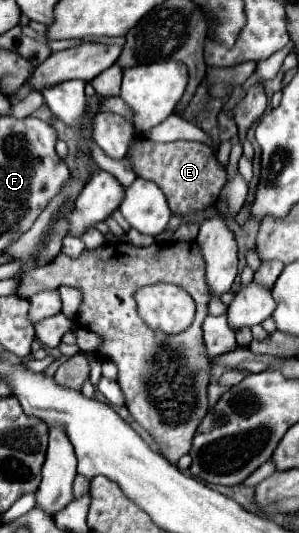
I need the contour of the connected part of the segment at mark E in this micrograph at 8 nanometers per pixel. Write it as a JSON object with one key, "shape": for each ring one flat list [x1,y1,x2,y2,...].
{"shape":[[136,137,130,143,130,149,124,157,134,169,136,177,154,181,166,195,168,205,174,215,194,215,208,209,214,199,218,199,224,183,226,169,218,163,212,147,194,141,176,141,176,143,154,143,144,137]]}

